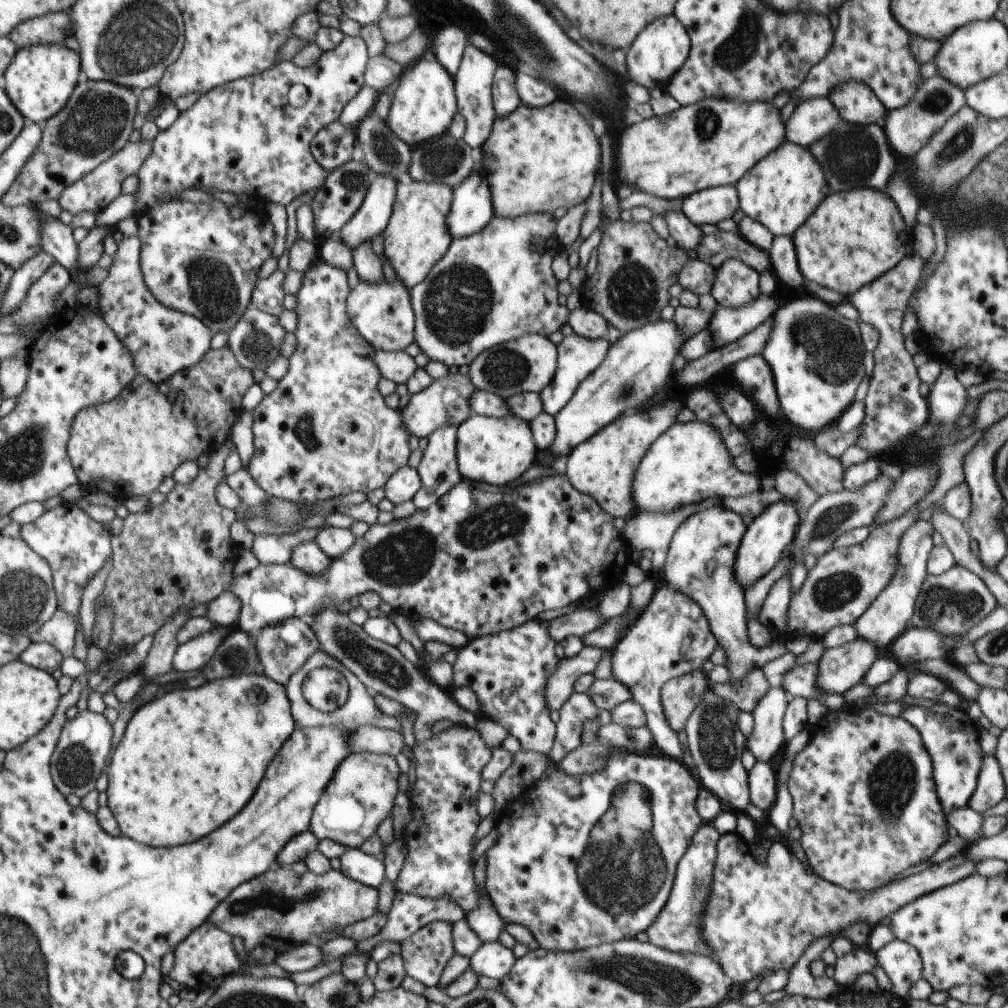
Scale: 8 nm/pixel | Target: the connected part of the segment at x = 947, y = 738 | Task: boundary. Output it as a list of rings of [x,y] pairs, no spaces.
[[[920,703],[908,708],[902,715],[918,729],[926,750],[930,753],[937,795],[944,808],[944,814],[952,809],[967,806],[976,790],[978,775],[985,753],[979,742],[980,727],[970,718],[967,711],[938,703]]]

